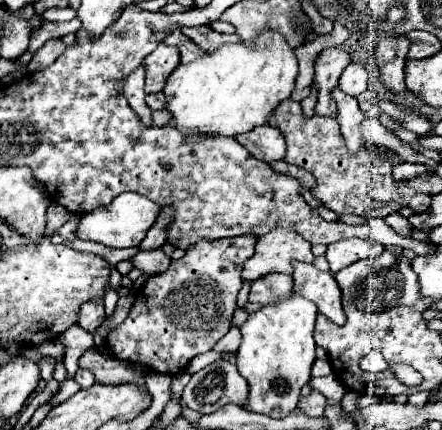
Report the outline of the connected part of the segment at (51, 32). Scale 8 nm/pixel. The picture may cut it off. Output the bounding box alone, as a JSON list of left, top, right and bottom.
[27,17,81,51]

